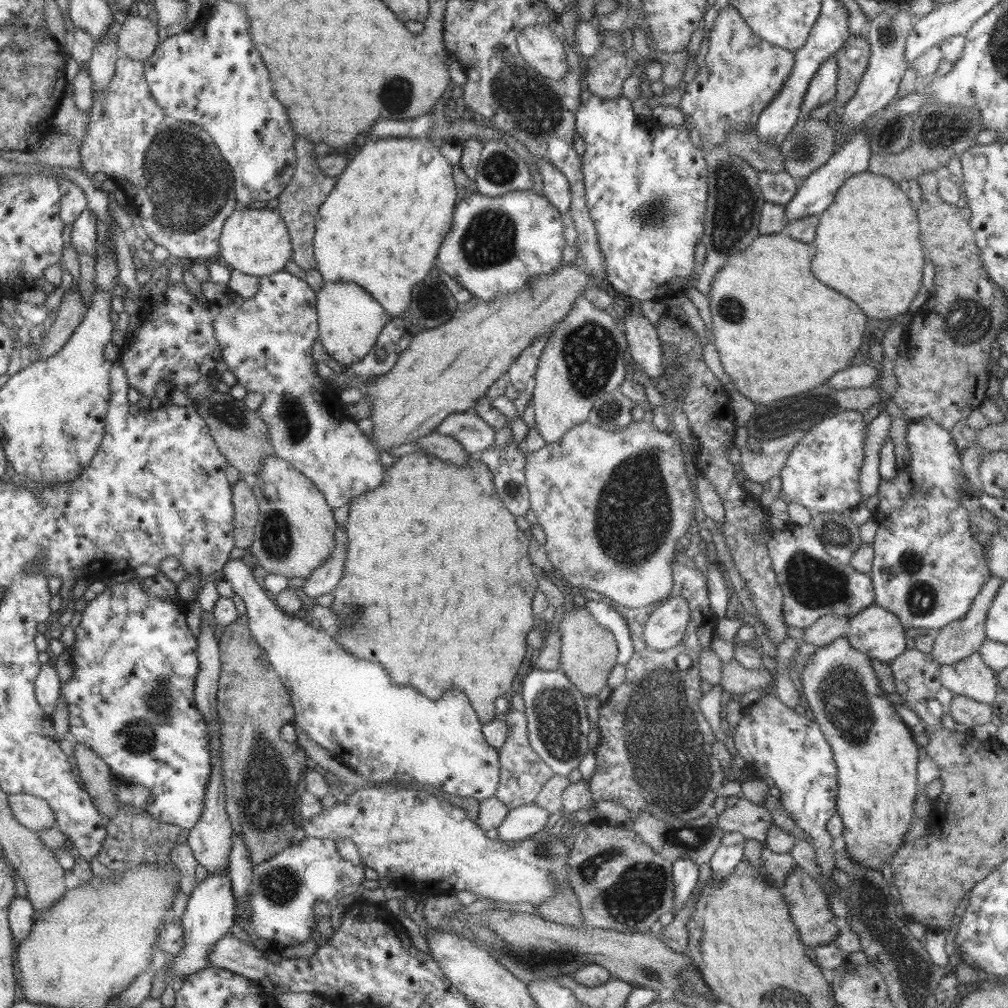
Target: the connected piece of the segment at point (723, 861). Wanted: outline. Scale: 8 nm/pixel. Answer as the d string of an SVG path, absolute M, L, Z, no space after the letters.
M739 832L723 833L721 843L709 860L712 869L711 878L727 878L738 864L743 861L744 841L746 838Z

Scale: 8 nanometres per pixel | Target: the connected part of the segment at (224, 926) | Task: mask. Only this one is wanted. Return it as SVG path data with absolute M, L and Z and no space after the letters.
M227 868L221 872L209 874L204 881L189 895L189 900L184 913L181 915L180 924L183 928L184 946L175 956L173 965L169 967L169 976L178 976L185 979L189 974L204 970L209 965L209 952L213 944L218 942L235 924L235 898L232 892L230 877Z

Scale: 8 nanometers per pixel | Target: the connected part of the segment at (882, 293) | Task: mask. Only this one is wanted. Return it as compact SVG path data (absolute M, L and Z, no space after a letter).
M862 172L848 178L837 190L834 200L819 215L813 245L817 249L811 262L814 276L836 292L848 296L867 317L884 320L907 314L922 286L924 250L920 246L919 218L908 195L886 176Z

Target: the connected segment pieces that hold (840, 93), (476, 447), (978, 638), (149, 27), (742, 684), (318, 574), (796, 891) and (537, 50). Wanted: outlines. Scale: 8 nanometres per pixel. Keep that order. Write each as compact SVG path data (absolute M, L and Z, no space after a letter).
M864 35L848 37L843 48L835 52L833 57L838 65L837 91L834 99L836 105L846 104L854 97L866 70L870 53L870 45Z
M475 413L449 414L437 426L436 431L455 438L466 452L478 455L495 442L494 429Z
M991 575L991 578L984 584L984 587L982 587L980 593L978 593L976 599L972 602L968 613L964 614L963 618L950 622L947 626L936 631L931 654L941 666L954 665L956 662L980 651L982 643L987 639L985 634L985 622L988 610L992 605L993 599L996 598L996 594L998 594L998 589L1002 586L1002 582L1004 582L1004 580Z
M133 11L118 28L119 54L129 56L132 60L148 60L159 45L159 29L149 18L141 17Z
M736 660L722 663L721 685L730 693L744 695L751 690L758 690L761 696L772 693L774 676L764 667L749 670Z
M337 523L335 539L337 543L329 559L316 568L304 582L302 590L310 598L316 599L320 595L332 594L343 578L348 548L348 546L346 547L347 532L345 526L340 527Z
M799 867L794 868L790 872L789 877L786 877L779 891L789 905L792 922L796 925L797 931L799 932L799 939L805 946L833 944L839 933L838 927L836 926L838 918L831 911L829 897L821 889L817 880L814 880Z
M541 24L525 26L517 37L521 57L542 76L560 80L569 66L563 44L550 27Z

